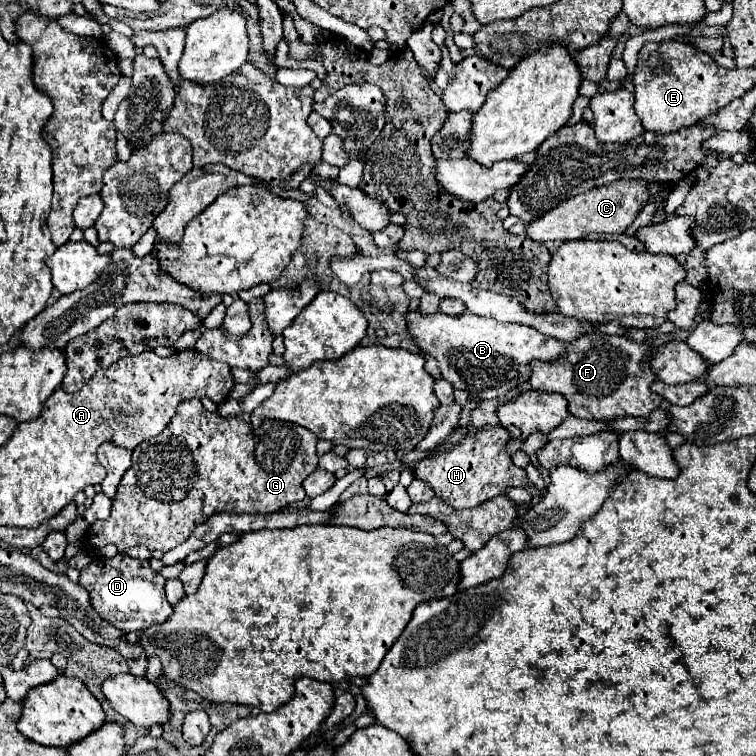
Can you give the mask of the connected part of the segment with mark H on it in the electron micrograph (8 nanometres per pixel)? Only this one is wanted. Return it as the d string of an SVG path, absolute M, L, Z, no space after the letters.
M484 426L474 438L466 436L462 444L418 462L414 476L426 480L436 496L444 498L454 508L474 508L484 500L504 494L508 486L524 488L528 484L528 476L526 470L512 464L510 454L506 452L508 438L510 434L502 426Z

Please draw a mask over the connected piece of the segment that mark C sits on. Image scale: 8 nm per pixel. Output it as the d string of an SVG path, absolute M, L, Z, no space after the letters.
M644 180L610 182L604 188L592 188L590 192L578 194L578 196L566 200L564 204L556 206L548 214L534 220L528 226L526 234L538 242L578 240L590 232L598 232L598 234L616 234L618 232L618 234L622 234L634 222L634 218L638 216L638 212L644 208L646 202L648 202L648 182L644 182Z

